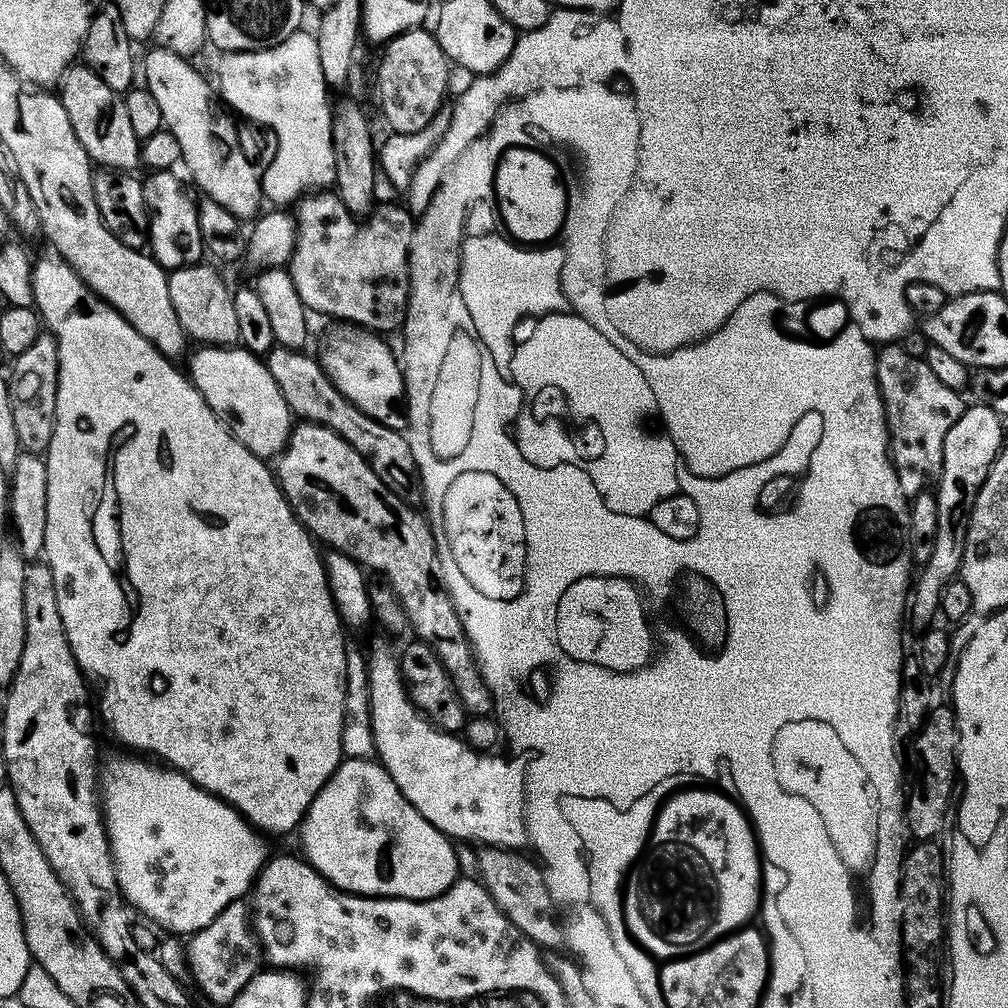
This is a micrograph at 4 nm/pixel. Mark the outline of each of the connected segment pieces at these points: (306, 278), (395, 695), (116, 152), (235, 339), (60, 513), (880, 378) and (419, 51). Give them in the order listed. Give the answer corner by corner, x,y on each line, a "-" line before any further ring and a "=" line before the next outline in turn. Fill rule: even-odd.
317,190
307,193
295,201
294,215
296,217
296,245
292,251
292,258
288,261
286,267
290,278
294,278
294,286
302,298
305,309
309,313
321,312
324,316
337,316
335,319
340,322
347,322
353,326
359,326
369,332
377,334
388,334
401,327
404,322
404,314
408,311
408,255
411,252
413,225
409,222
399,222
397,216
388,211
382,210
378,214
371,213
365,224
361,222
340,200
340,197
332,190
=
376,648
370,655
367,657
368,662
368,689
370,690
370,714
372,715
372,729
374,730
374,742
376,743
376,750
375,755
378,757
379,763
383,764
385,770
390,774
390,778
394,778
394,782
398,786
398,790
402,790
402,794
405,796
405,798
408,799
409,802
414,805
414,807
418,810
418,814
422,814
422,818
426,818
426,822
430,822
434,827
439,831
443,832
445,836
451,838
453,841
456,842
471,842
473,845
476,846
491,846
494,848
510,848
513,850
520,850
523,849
525,845
529,843
528,839
528,827
526,826
526,822
524,821
524,778
526,775
525,769
523,767
520,768
518,765
515,764
512,760
507,760
504,756
492,756
496,754
489,754
487,751
478,749
478,748
472,748
468,745
467,740
461,738
459,735
450,733
450,732
443,732
440,728
436,727
435,724
431,724
430,721
428,721
428,717
424,715
424,713
418,711
416,708
416,705
413,704
412,699
408,697
408,690
404,687
404,680
400,677
400,662
397,656
397,653
394,651
391,652
388,648
=
84,62
73,63
60,75
59,88
59,102
66,110
66,118
70,118
70,126
89,160
107,169
124,172
141,167
142,140
134,134
134,126
130,122
130,114
126,114
121,93
110,90
110,86
106,86
106,82
=
205,262
187,264
181,268
173,268
168,272
168,285
170,286
170,302
174,302
174,314
178,314
178,322
184,327
185,333
193,341
204,346
236,346
240,344
238,334
238,318
234,311
233,289
228,288
226,281
220,277
216,268
211,268
=
51,254
38,259
32,266
32,299
34,307
40,313
47,331
56,337
58,346
58,402
56,403
56,421
54,422
54,434
52,441
46,453
46,463
48,473
46,474
46,538
44,539
43,559
46,561
48,569
54,574
54,590
58,590
58,610
62,614
62,626
66,626
66,638
70,642
70,650
74,650
74,658
78,662
81,672
85,677
92,678
97,676
98,679
104,680
104,685
100,688
100,716
104,719
106,727
112,731
112,736
120,744
125,744
125,749
131,750
136,754
152,754
148,752
157,752
159,759
169,768
174,768
181,772
183,776
188,776
202,790
222,798
230,805
236,808
248,819
249,824
261,833
268,832
288,832
299,829
300,821
308,812
310,802
322,790
322,786
334,774
334,770
339,766
344,751
342,750
342,722
344,721
344,703
346,702
346,629
341,621
334,598
330,594
328,585
328,575
324,569
321,549
311,532
300,523
300,519
292,513
292,507
284,496
284,491
276,483
276,477
273,469
269,467
260,457
250,454
238,438
232,436
232,431
223,424
210,410
210,406
202,398
202,394
192,385
191,379
183,371
180,372
175,368
173,361
169,357
163,356
153,344
126,318
112,308
111,305
100,299
87,284
84,283
76,271
70,265
64,262
63,256
=
888,342
879,349
880,353
874,357
876,366
876,381
880,387
880,397
884,403
884,417
888,423
888,450
892,458
892,464
896,468
896,477
900,483
900,489
905,497
917,496
929,487
928,484
939,477
944,465
944,443
946,434
950,434
950,426
958,422
958,418
964,413
966,407
965,398
961,393
950,390
943,382
938,382
934,370
930,370
927,359
911,356
901,345
896,342
=
421,26
395,36
383,45
380,65
376,68
376,84
380,87
380,108
391,131
414,132
426,127
436,111
441,108
449,91
450,71
448,55
436,41
431,31

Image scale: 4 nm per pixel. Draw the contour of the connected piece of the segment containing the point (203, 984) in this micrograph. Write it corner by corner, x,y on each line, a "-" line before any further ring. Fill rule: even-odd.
243,899
235,900
210,926
191,933
186,940
187,971
196,979
200,992
212,1004
231,1005
232,1000
262,968
262,949
252,930
250,908

